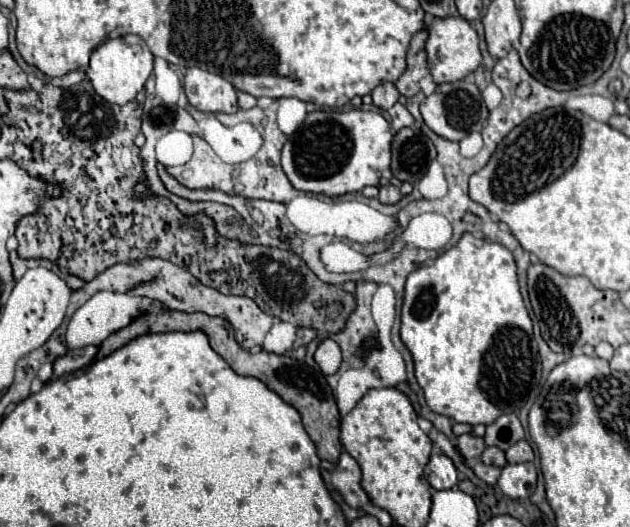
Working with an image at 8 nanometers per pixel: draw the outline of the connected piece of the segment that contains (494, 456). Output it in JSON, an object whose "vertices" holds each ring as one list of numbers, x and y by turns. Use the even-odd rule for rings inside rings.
{"vertices":[[487,447,481,455,483,463,485,465,497,465,497,467,505,467,507,465,507,459,505,459,505,453,499,449,499,447]]}

